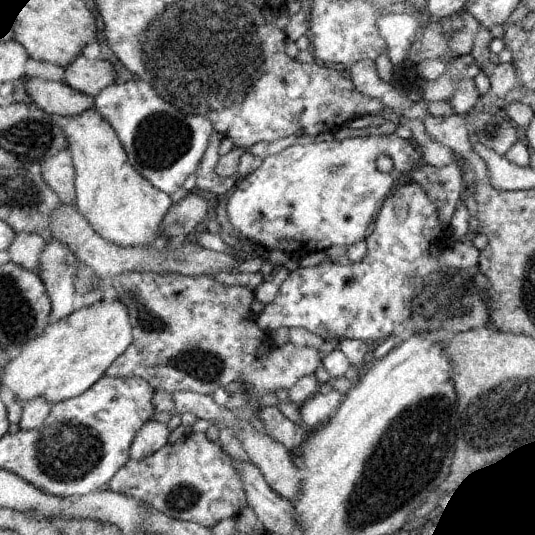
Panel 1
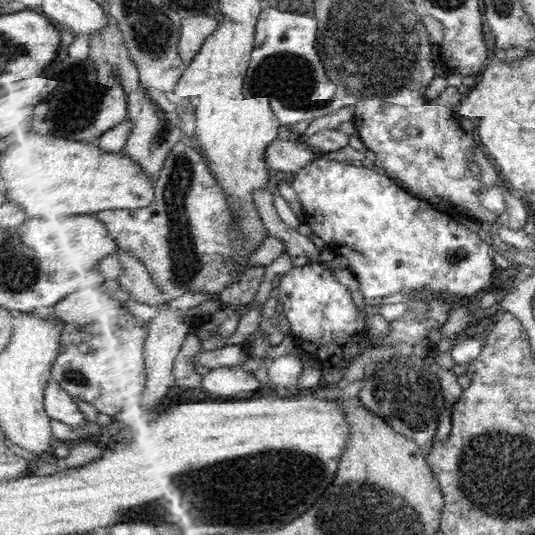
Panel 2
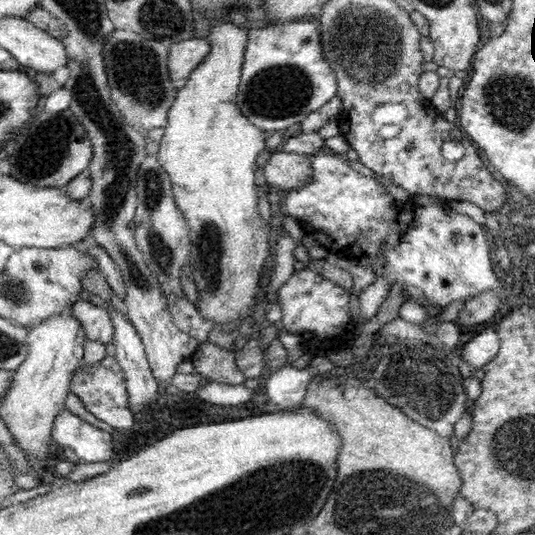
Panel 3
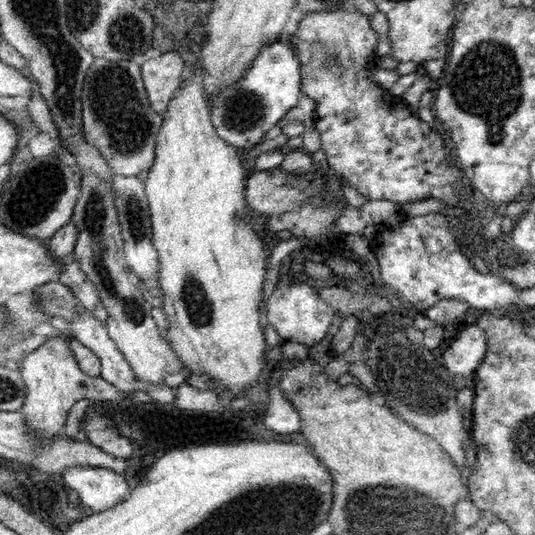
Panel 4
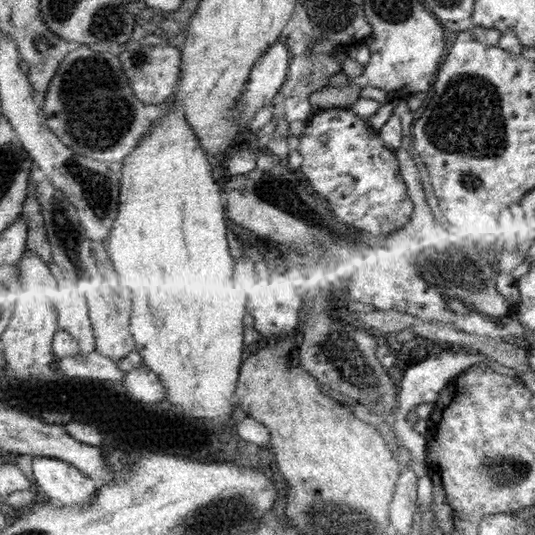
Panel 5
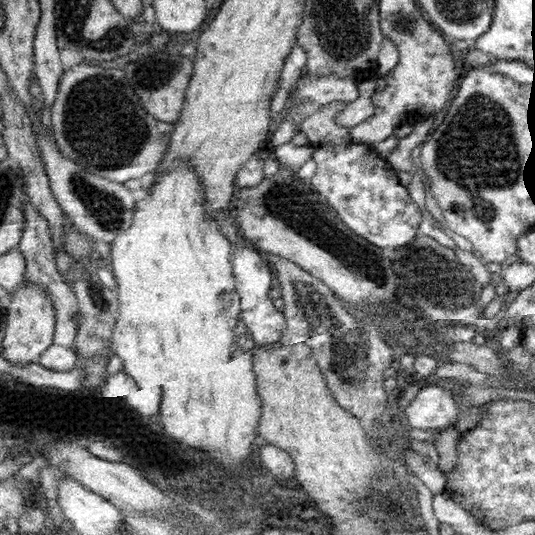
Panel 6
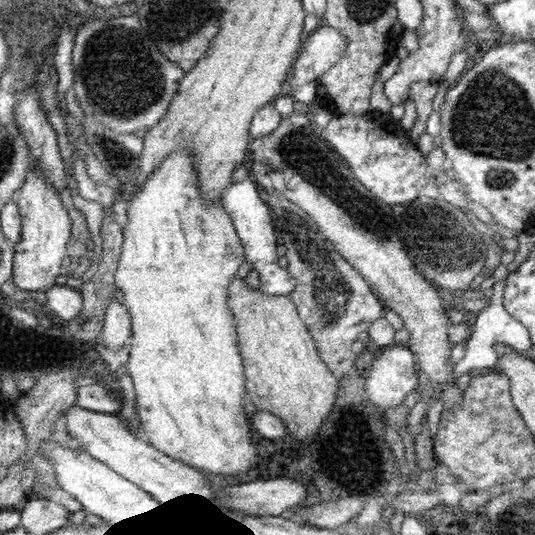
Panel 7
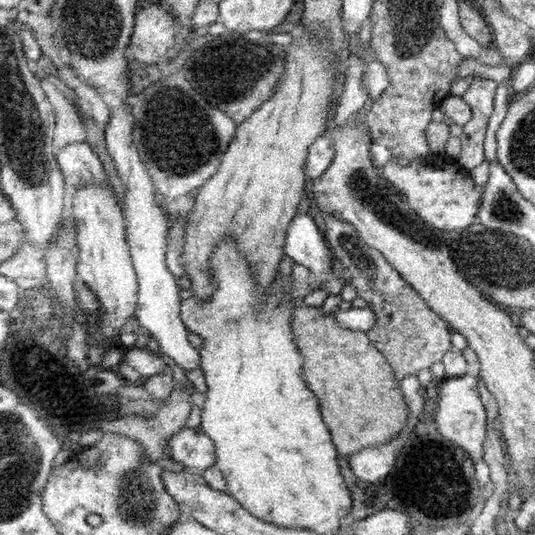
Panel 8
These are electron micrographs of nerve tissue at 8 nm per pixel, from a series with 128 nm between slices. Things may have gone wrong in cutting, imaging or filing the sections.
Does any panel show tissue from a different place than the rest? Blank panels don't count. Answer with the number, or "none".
none

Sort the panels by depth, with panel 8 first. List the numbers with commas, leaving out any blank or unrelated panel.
8, 7, 6, 5, 4, 3, 2, 1

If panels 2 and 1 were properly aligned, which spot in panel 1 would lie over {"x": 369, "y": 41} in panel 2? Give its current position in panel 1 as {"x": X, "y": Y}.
{"x": 201, "y": 48}

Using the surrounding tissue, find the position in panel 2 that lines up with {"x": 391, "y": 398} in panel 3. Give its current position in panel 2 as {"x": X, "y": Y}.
{"x": 382, "y": 404}

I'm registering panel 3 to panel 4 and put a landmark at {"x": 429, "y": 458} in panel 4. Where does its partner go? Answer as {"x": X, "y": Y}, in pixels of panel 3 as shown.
{"x": 427, "y": 447}

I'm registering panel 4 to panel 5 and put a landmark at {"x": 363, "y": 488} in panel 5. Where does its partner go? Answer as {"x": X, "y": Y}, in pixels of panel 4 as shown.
{"x": 414, "y": 476}

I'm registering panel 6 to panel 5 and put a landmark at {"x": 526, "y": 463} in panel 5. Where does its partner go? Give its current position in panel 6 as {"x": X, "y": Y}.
{"x": 533, "y": 486}

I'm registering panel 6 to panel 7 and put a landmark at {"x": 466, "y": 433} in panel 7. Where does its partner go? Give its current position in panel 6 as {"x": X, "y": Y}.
{"x": 494, "y": 466}

